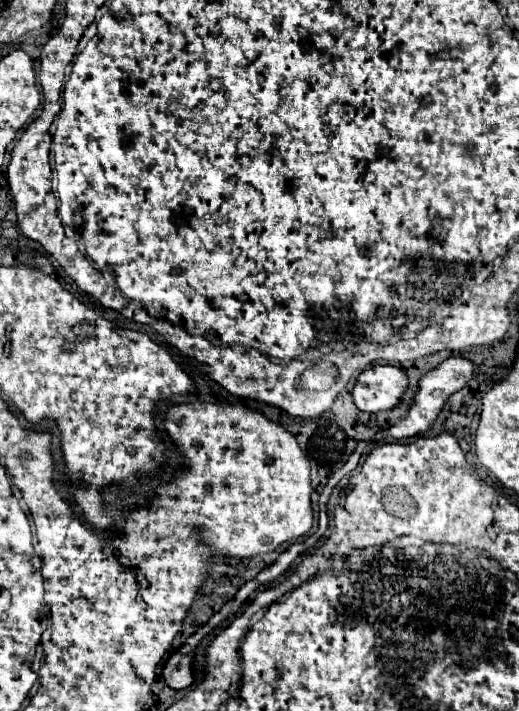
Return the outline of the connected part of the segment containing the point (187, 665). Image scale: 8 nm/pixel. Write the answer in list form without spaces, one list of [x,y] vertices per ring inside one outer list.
[[[173,652],[163,668],[163,680],[175,690],[183,690],[193,684],[193,654]]]

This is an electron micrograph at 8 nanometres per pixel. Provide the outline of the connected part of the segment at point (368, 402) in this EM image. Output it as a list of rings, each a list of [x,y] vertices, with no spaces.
[[[375,366],[359,374],[353,400],[363,412],[393,410],[407,392],[409,378],[397,366]]]

